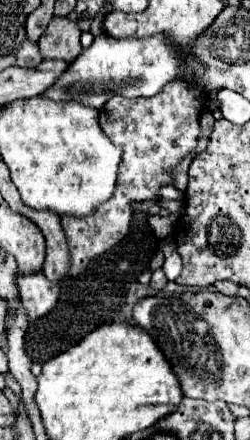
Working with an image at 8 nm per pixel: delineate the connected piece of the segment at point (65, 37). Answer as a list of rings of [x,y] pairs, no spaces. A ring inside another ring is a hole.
[[[54,18],[42,38],[38,40],[40,52],[44,58],[58,58],[66,62],[74,62],[76,56],[82,52],[80,46],[80,34],[78,22],[70,18]]]

